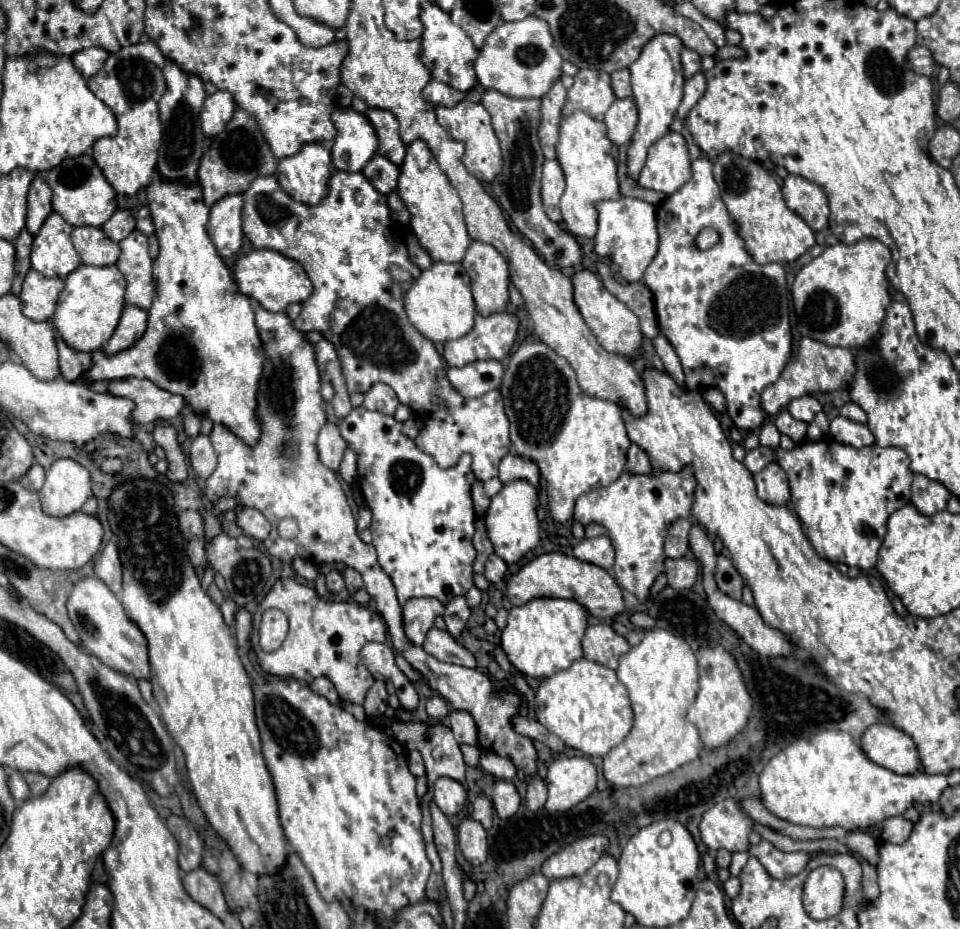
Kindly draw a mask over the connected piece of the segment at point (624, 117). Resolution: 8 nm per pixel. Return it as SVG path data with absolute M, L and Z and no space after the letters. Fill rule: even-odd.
M624 98L624 100L616 100L606 116L604 116L606 128L608 128L608 138L616 144L630 144L630 138L634 136L636 124L638 124L638 110L634 110L634 100L632 98Z

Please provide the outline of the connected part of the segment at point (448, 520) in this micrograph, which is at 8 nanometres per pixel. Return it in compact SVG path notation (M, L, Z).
M358 406L358 408L352 408L352 412L342 418L342 422L338 424L340 428L340 434L342 438L348 442L350 450L356 452L358 456L358 488L366 502L366 506L372 510L372 524L370 524L370 532L372 532L372 544L378 552L378 564L382 566L382 570L390 576L396 592L398 592L398 602L400 606L404 606L410 598L416 598L416 596L424 596L424 598L436 598L440 600L442 604L450 602L452 598L456 596L464 596L472 586L472 564L474 564L474 558L476 558L476 550L474 550L474 544L472 544L472 536L474 536L474 506L472 506L472 484L476 482L476 476L472 472L472 458L470 454L462 454L460 460L452 466L452 468L440 468L432 456L424 454L416 442L412 438L408 438L404 432L402 432L402 422L398 422L394 416L388 416L388 414L382 414L382 412L372 412L372 410L366 410L364 406Z

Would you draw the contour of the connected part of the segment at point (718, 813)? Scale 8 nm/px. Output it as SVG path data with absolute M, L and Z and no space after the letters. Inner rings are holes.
M726 798L702 814L700 838L710 850L726 848L742 852L750 846L748 834L752 832L752 818L742 814L736 800Z

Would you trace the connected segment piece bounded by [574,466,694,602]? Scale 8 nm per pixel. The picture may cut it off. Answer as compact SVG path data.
M690 466L678 470L678 474L674 474L672 470L658 470L658 468L652 468L650 474L622 472L620 478L610 486L582 494L582 498L578 498L574 508L574 520L580 522L582 526L602 524L608 530L608 538L614 542L616 550L616 562L614 562L616 582L644 602L656 576L664 570L666 560L664 540L668 536L668 528L672 522L680 518L690 518L690 502L694 502L694 470L690 470Z

